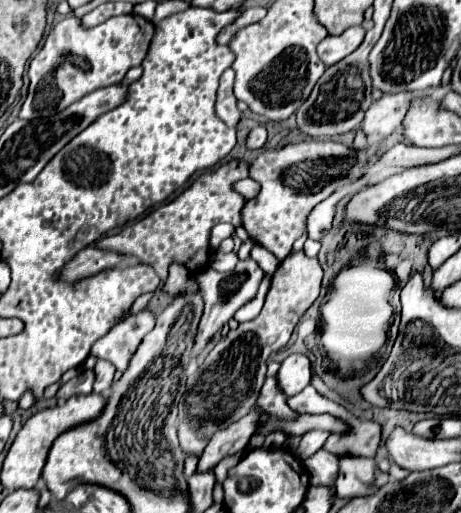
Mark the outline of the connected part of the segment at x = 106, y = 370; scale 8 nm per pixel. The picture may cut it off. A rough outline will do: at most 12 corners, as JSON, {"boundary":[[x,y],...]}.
{"boundary":[[99,360],[95,366],[93,392],[111,388],[113,364]]}

